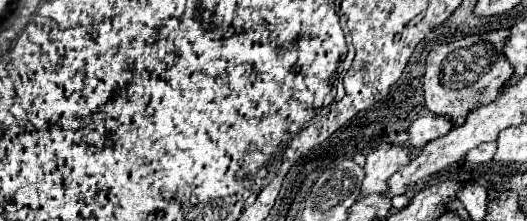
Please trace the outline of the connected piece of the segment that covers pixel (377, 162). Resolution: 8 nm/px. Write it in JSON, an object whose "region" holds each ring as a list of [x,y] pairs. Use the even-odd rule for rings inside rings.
{"region":[[[381,143],[375,151],[367,155],[365,161],[365,181],[361,189],[361,197],[369,193],[385,193],[389,177],[399,171],[405,163],[413,159],[413,151],[409,147]]]}

